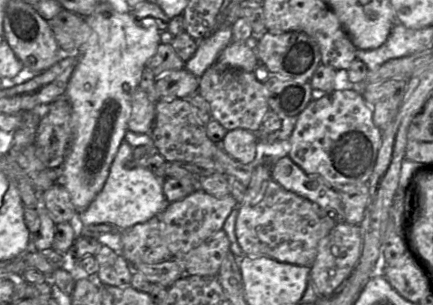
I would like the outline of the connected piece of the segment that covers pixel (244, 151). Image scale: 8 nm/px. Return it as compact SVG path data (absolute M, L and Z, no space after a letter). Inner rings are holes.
M237 128L226 133L221 147L236 161L242 164L252 164L256 162L258 141L258 133Z

